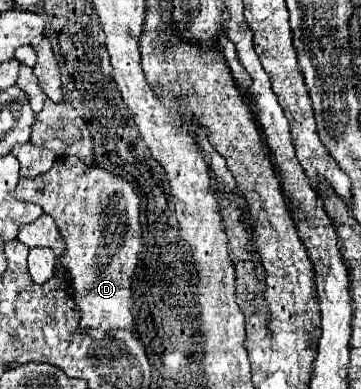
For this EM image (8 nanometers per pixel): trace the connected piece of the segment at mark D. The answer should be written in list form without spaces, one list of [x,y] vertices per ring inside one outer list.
[[[60,156],[54,166],[32,180],[22,178],[16,186],[16,198],[22,202],[32,202],[42,206],[44,214],[52,216],[60,236],[66,242],[66,252],[60,258],[64,270],[72,276],[74,300],[80,310],[80,328],[100,328],[100,330],[118,330],[118,328],[136,328],[136,316],[132,314],[132,290],[130,282],[138,262],[138,252],[142,250],[142,226],[140,226],[140,198],[134,186],[120,176],[108,174],[100,168],[84,166],[76,156]]]

